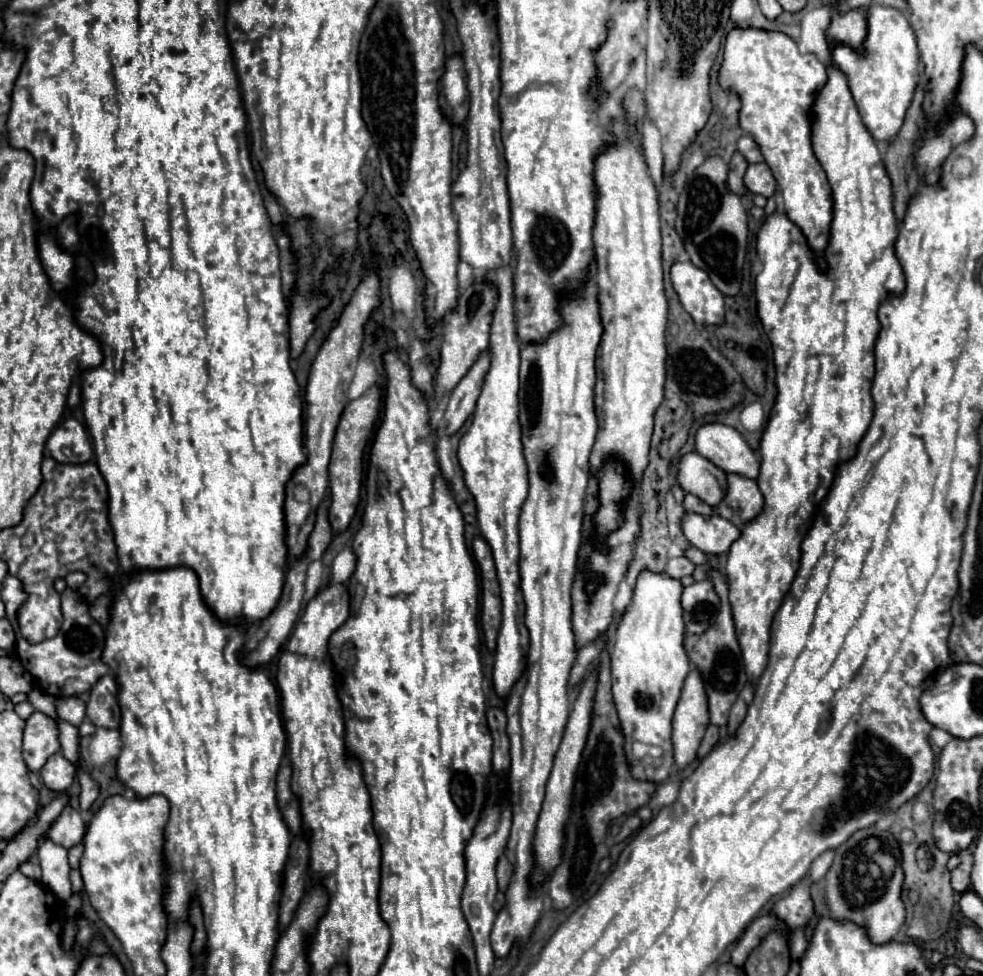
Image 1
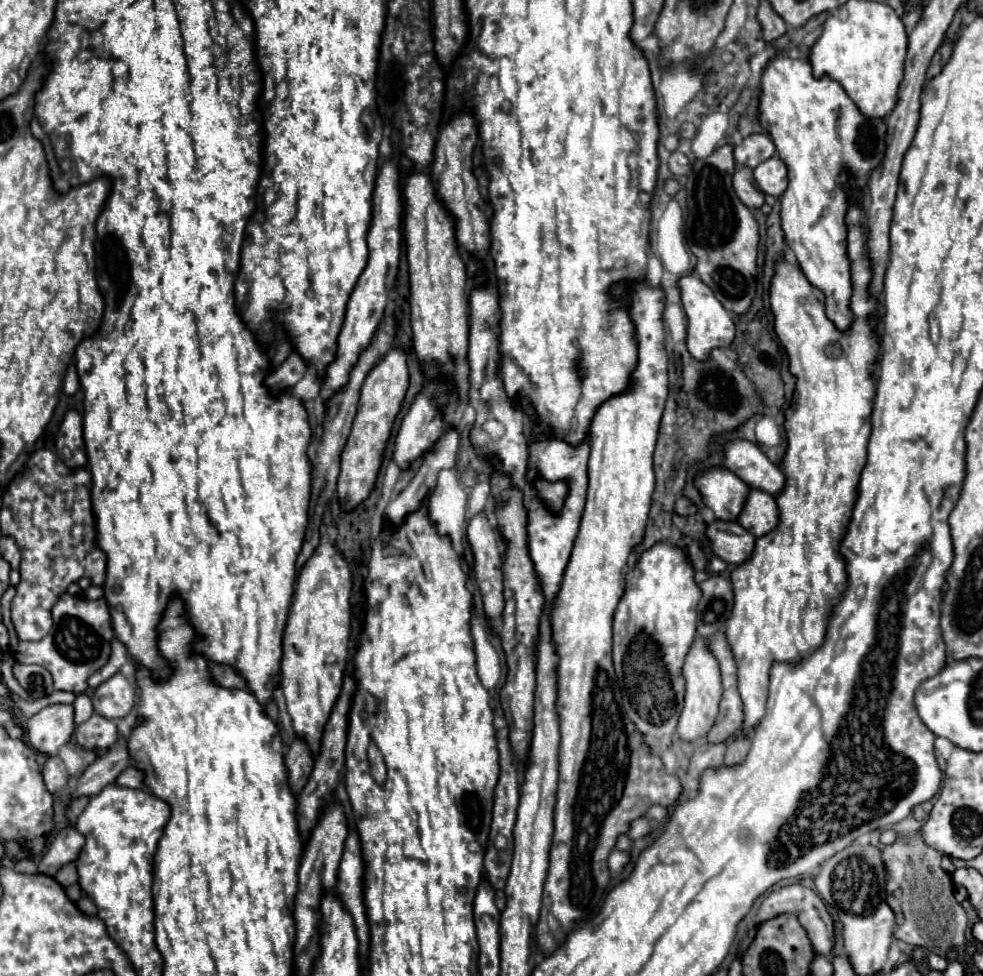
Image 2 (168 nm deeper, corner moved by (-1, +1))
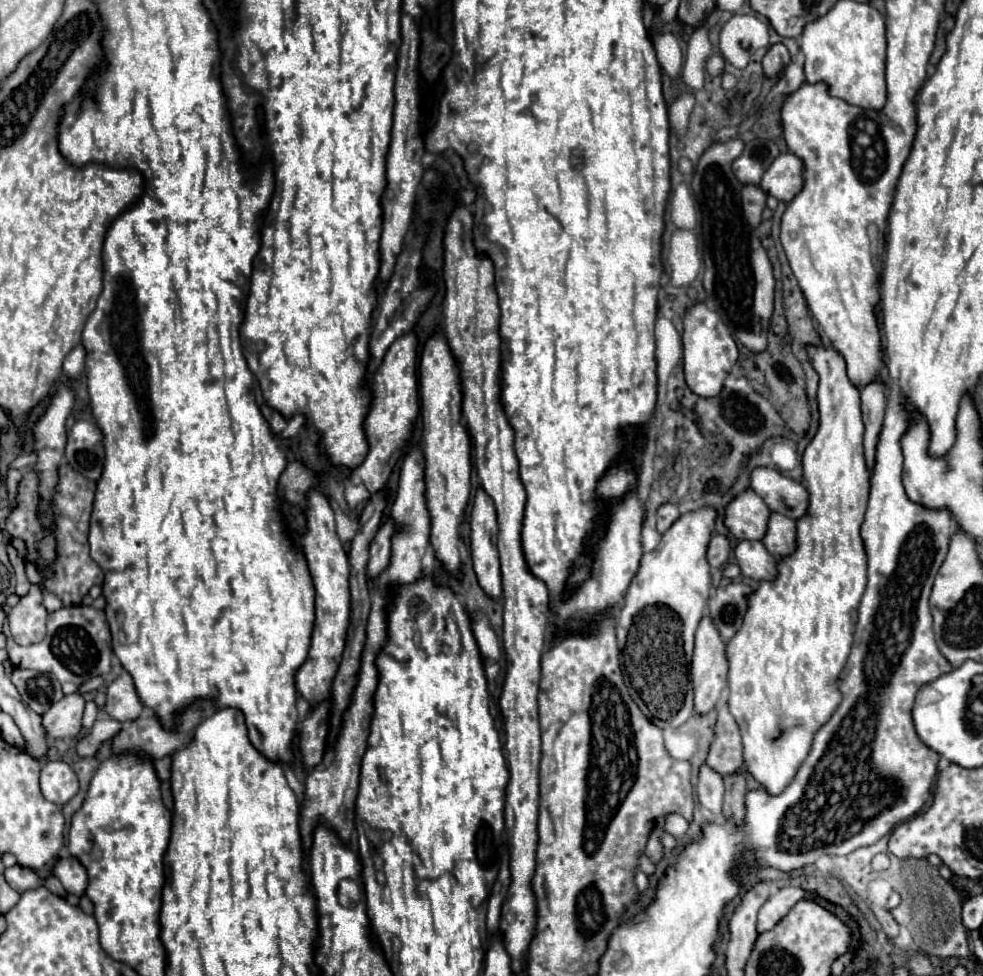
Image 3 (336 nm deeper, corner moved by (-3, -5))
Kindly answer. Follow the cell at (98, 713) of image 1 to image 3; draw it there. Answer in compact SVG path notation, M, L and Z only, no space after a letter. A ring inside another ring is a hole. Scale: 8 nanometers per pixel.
M126 671L120 673L118 679L114 679L106 687L106 705L104 711L108 717L116 721L132 721L142 713L142 701L134 689L134 683Z

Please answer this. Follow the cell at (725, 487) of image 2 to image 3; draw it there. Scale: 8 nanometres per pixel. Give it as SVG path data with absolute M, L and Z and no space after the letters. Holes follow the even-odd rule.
M748 487L726 505L724 525L736 539L762 539L768 517L768 505Z

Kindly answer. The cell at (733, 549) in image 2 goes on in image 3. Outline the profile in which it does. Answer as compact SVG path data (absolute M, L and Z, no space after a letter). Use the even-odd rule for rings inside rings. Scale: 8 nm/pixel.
M738 541L734 549L736 563L742 571L742 575L762 581L762 579L774 579L774 567L776 557L772 557L762 541Z

